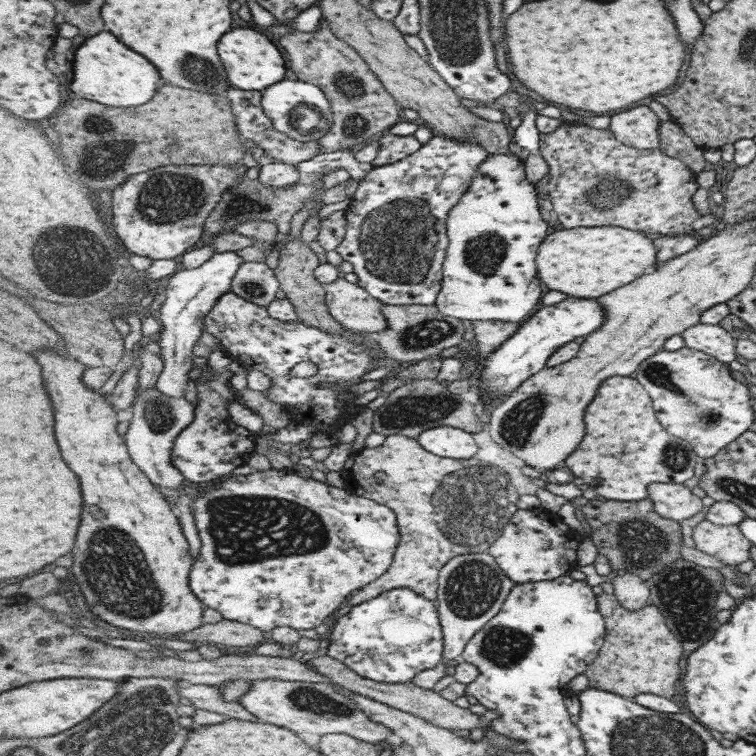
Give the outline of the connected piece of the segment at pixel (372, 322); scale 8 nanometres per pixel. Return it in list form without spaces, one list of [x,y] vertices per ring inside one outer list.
[[[340,278],[326,284],[326,303],[331,314],[350,330],[378,334],[389,327],[383,312],[386,304],[358,283]]]

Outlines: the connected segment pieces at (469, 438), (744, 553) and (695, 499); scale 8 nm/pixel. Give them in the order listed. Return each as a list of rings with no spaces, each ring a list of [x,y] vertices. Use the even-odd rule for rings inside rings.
[[[439,426],[421,433],[417,441],[429,452],[445,458],[471,459],[479,452],[473,433],[454,426]]]
[[[704,519],[693,529],[695,547],[729,567],[750,559],[751,544],[739,525],[720,525]]]
[[[654,483],[650,485],[650,499],[659,515],[681,522],[699,514],[705,504],[685,483]]]

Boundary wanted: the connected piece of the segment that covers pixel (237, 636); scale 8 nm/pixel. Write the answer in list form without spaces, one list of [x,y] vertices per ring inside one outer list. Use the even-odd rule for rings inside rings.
[[[224,619],[217,624],[204,624],[189,633],[172,634],[171,639],[183,642],[201,642],[204,645],[217,643],[228,648],[261,644],[269,640],[270,635],[255,626]]]

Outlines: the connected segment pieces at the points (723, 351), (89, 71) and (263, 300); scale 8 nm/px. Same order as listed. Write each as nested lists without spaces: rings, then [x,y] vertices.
[[[700,322],[687,329],[682,335],[687,348],[711,354],[721,362],[729,363],[731,360],[735,360],[735,352],[733,352],[733,348],[736,348],[735,342],[731,338],[730,331],[720,324],[712,325]]]
[[[101,32],[78,43],[74,66],[70,71],[74,75],[70,90],[76,97],[127,109],[146,105],[157,94],[157,86],[161,82],[161,74],[155,64],[125,46],[111,32]]]
[[[245,262],[239,267],[232,282],[232,291],[244,299],[250,299],[263,307],[268,307],[279,294],[276,272],[265,262]]]

